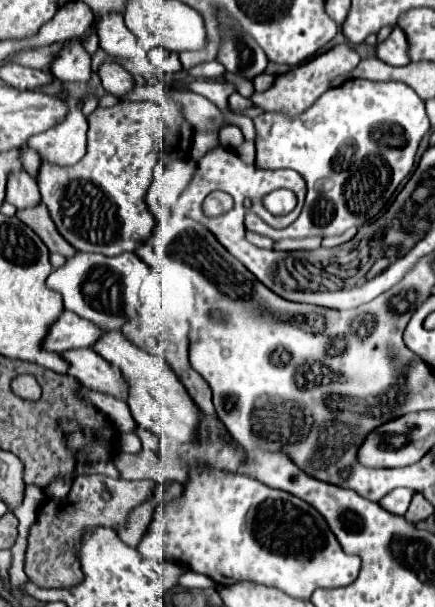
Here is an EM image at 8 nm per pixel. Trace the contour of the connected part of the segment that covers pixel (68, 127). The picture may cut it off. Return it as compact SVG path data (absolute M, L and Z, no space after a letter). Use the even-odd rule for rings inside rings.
M75 99L71 101L69 119L51 127L49 131L33 135L27 145L35 149L45 163L53 163L57 167L75 165L85 155L85 135L87 135L87 119L81 113L81 105Z

